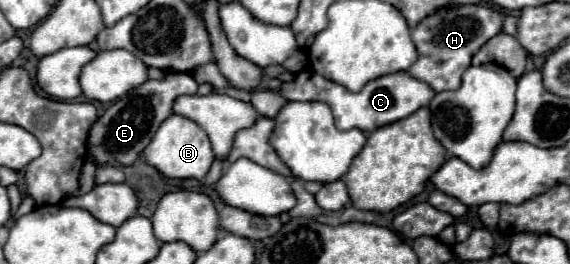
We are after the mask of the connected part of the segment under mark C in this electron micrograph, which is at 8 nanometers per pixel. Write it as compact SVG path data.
M302 69L292 81L282 83L278 93L282 97L286 97L288 101L322 101L322 103L330 105L338 129L342 129L342 131L360 129L364 133L372 133L378 127L406 119L420 107L426 107L430 103L430 99L436 95L436 91L428 83L422 83L404 71L378 77L370 83L366 83L366 87L360 93L352 93L346 87L342 87L334 81L328 81L326 77L318 75L312 69Z

